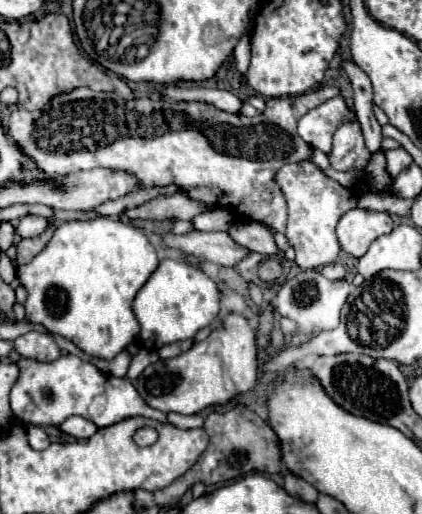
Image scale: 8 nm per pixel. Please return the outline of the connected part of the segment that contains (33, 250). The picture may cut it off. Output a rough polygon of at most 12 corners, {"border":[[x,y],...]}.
{"border":[[53,230],[17,244],[17,264],[31,262],[49,242]]}

